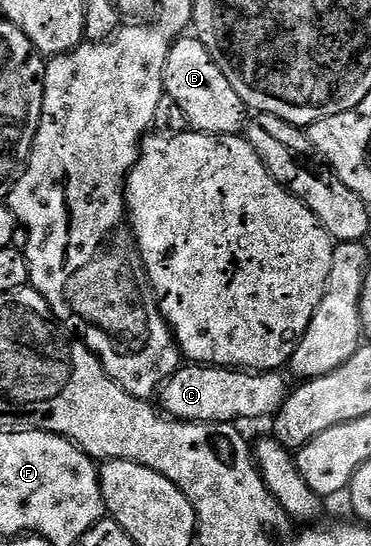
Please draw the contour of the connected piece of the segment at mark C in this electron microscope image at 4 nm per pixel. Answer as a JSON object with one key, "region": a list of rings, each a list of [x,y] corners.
{"region":[[[187,363],[164,383],[157,401],[162,412],[177,421],[235,423],[255,421],[258,417],[271,419],[279,412],[289,392],[288,378],[283,375],[279,371],[244,371],[222,365]]]}

